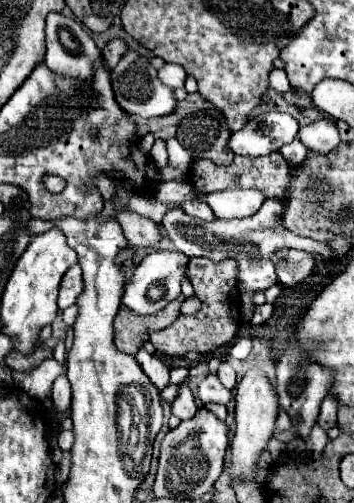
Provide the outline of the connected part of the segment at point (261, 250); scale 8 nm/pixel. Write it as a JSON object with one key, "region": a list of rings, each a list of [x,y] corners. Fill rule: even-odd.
{"region":[[[267,200],[257,214],[241,220],[213,220],[203,222],[193,216],[187,216],[181,208],[171,208],[163,216],[163,230],[167,232],[169,240],[189,258],[191,256],[203,256],[211,258],[215,262],[221,260],[235,260],[237,262],[237,286],[241,294],[267,290],[277,282],[275,266],[271,262],[271,256],[279,248],[299,248],[305,252],[321,254],[325,260],[335,256],[335,250],[327,242],[313,242],[311,238],[301,238],[291,234],[281,224],[281,214],[285,212],[285,204],[279,200]]]}

